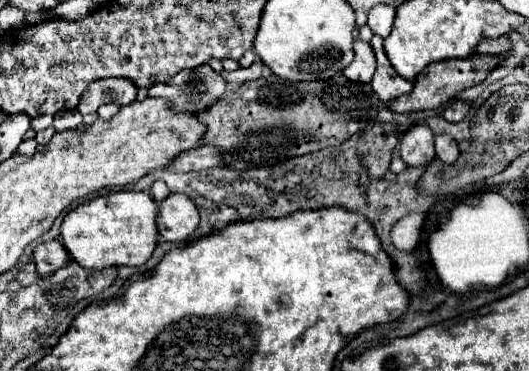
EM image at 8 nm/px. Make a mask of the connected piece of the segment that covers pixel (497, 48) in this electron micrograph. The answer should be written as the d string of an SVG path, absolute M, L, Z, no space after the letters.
M509 35L491 39L491 41L481 41L477 47L477 53L485 53L485 55L505 55L509 49L513 47Z

